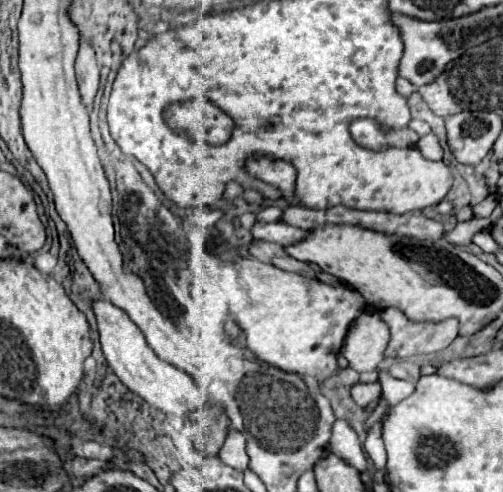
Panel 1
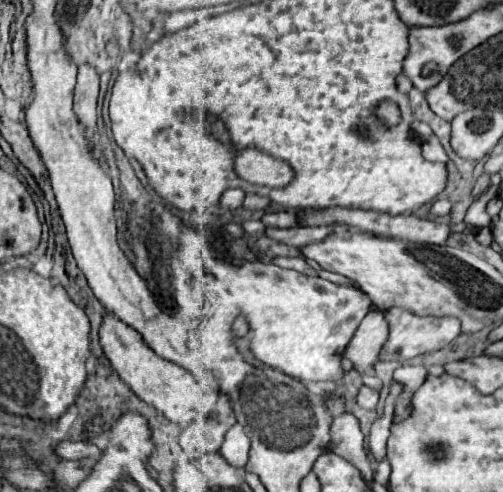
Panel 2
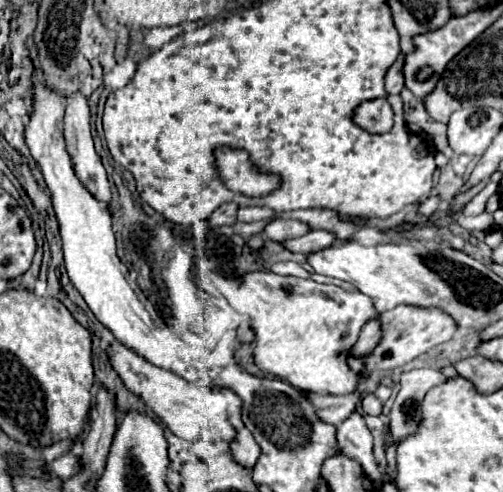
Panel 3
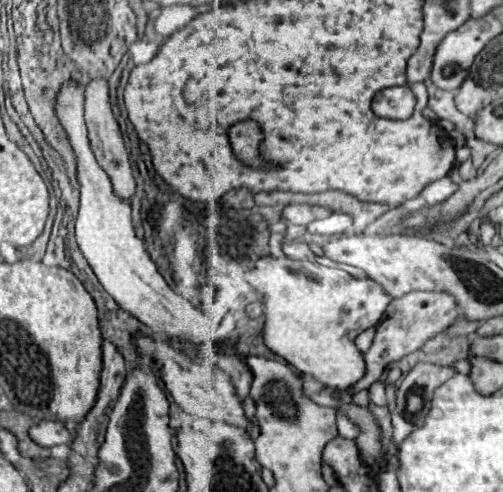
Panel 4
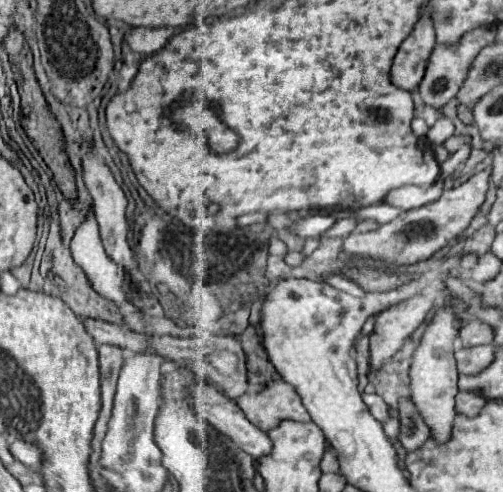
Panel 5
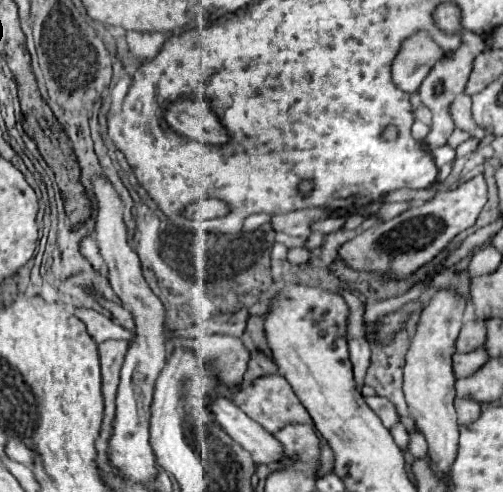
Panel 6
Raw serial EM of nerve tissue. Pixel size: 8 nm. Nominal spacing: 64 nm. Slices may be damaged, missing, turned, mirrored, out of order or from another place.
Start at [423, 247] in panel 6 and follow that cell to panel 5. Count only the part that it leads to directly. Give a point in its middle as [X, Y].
[417, 235]

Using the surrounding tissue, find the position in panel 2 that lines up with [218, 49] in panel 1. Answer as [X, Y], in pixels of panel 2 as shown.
[218, 49]

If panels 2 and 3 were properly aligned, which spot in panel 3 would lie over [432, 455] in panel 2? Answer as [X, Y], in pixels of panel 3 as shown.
[439, 455]

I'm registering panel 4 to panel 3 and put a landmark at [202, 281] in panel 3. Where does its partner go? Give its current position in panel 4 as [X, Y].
[214, 258]

